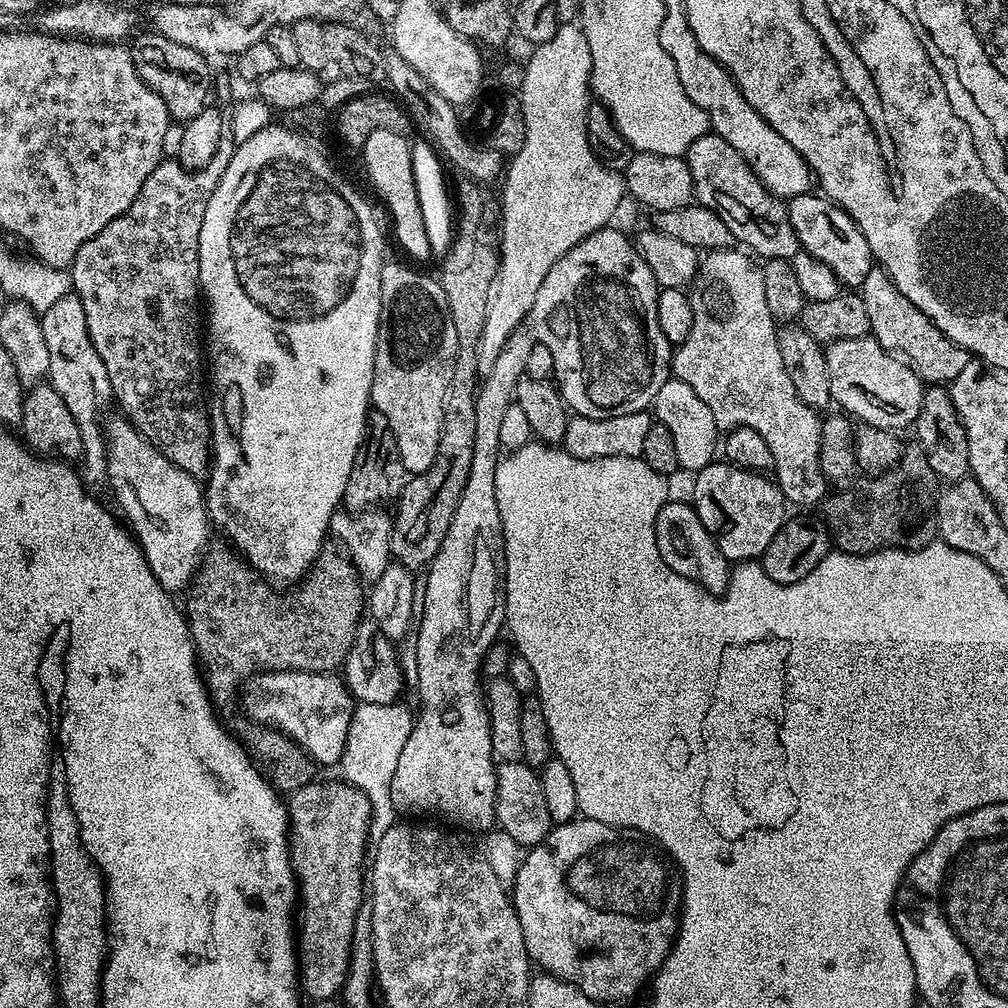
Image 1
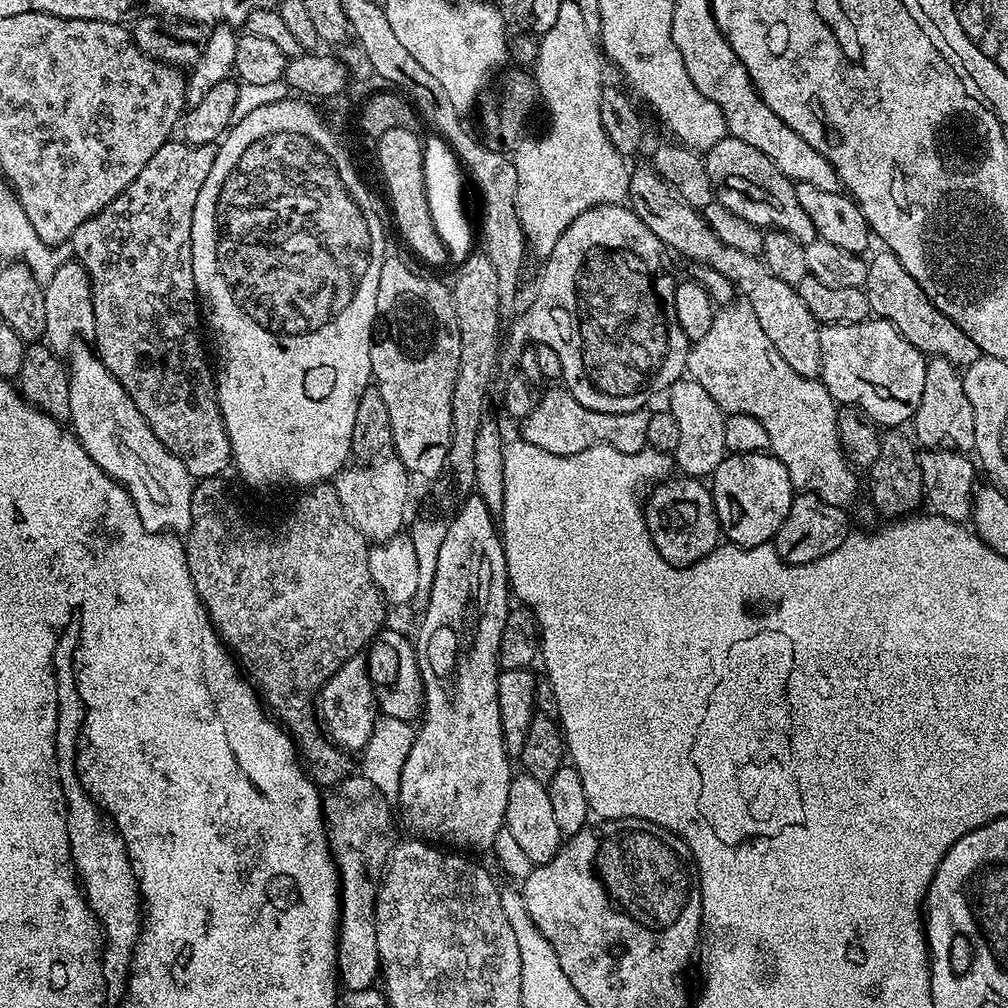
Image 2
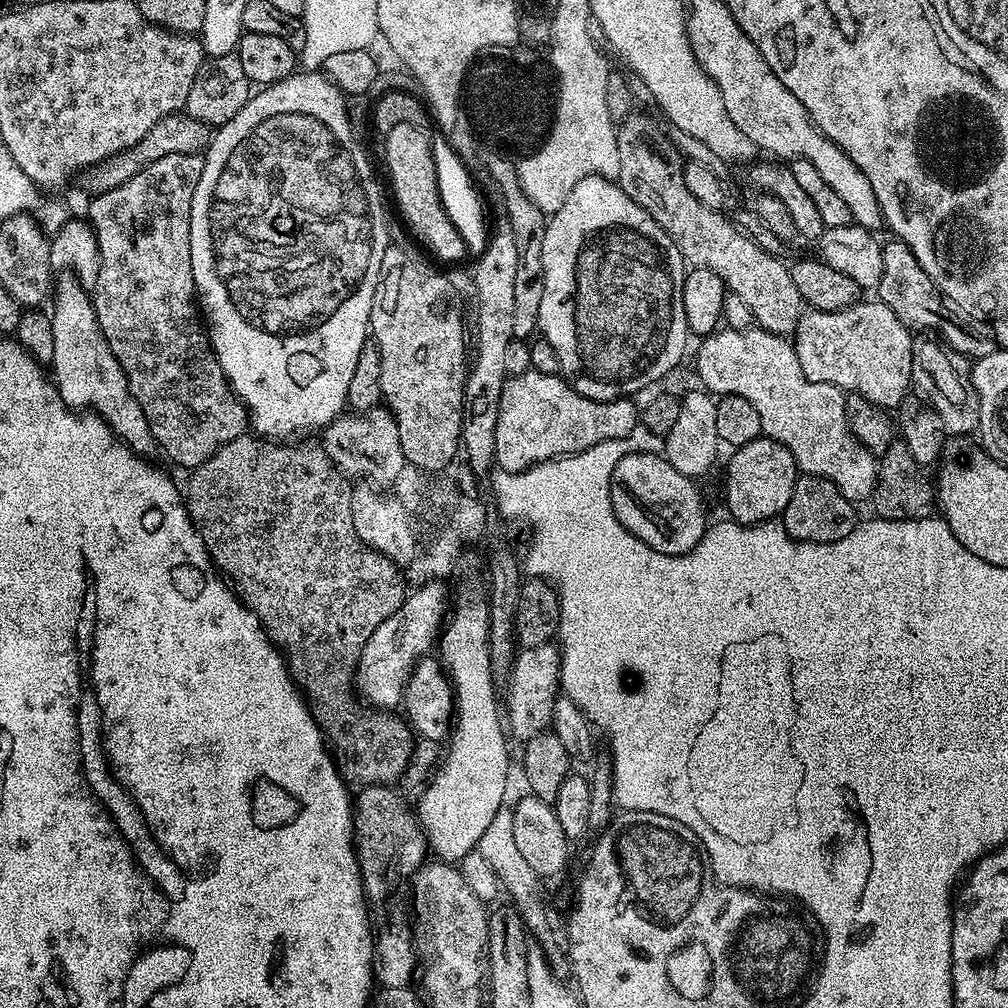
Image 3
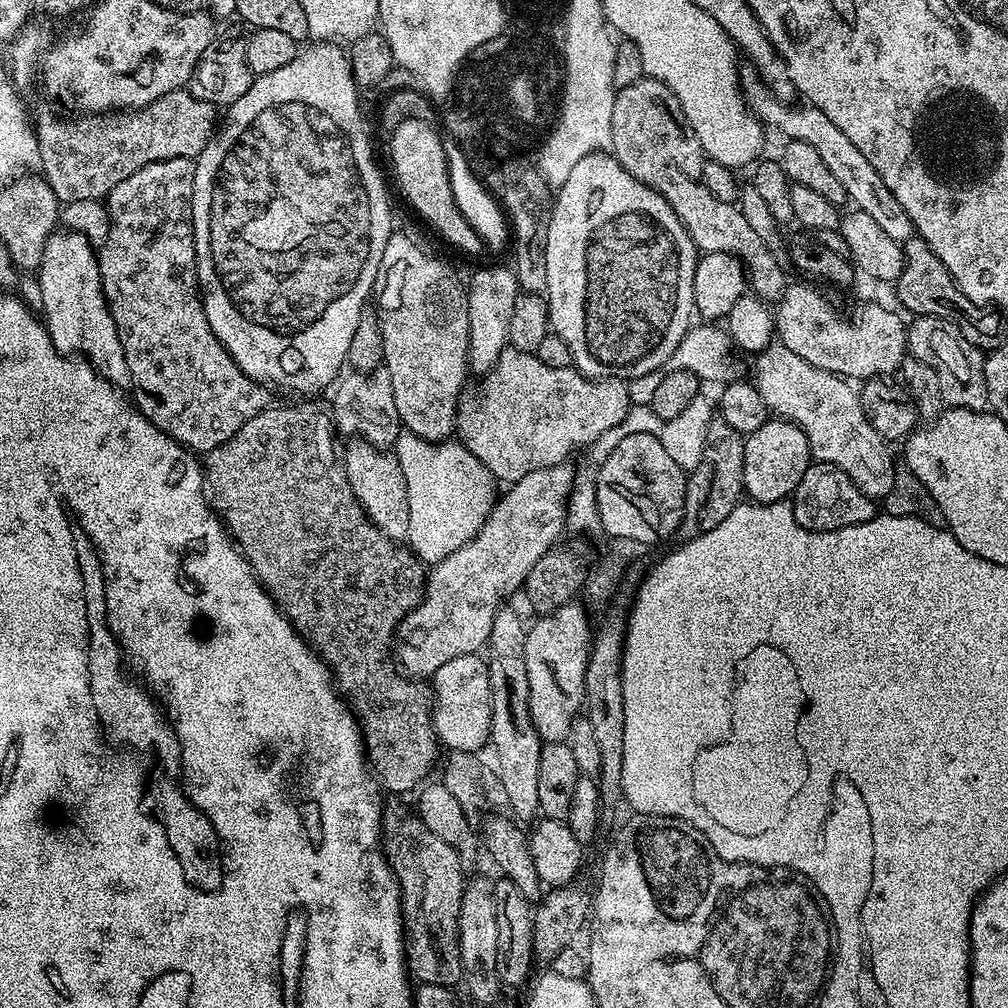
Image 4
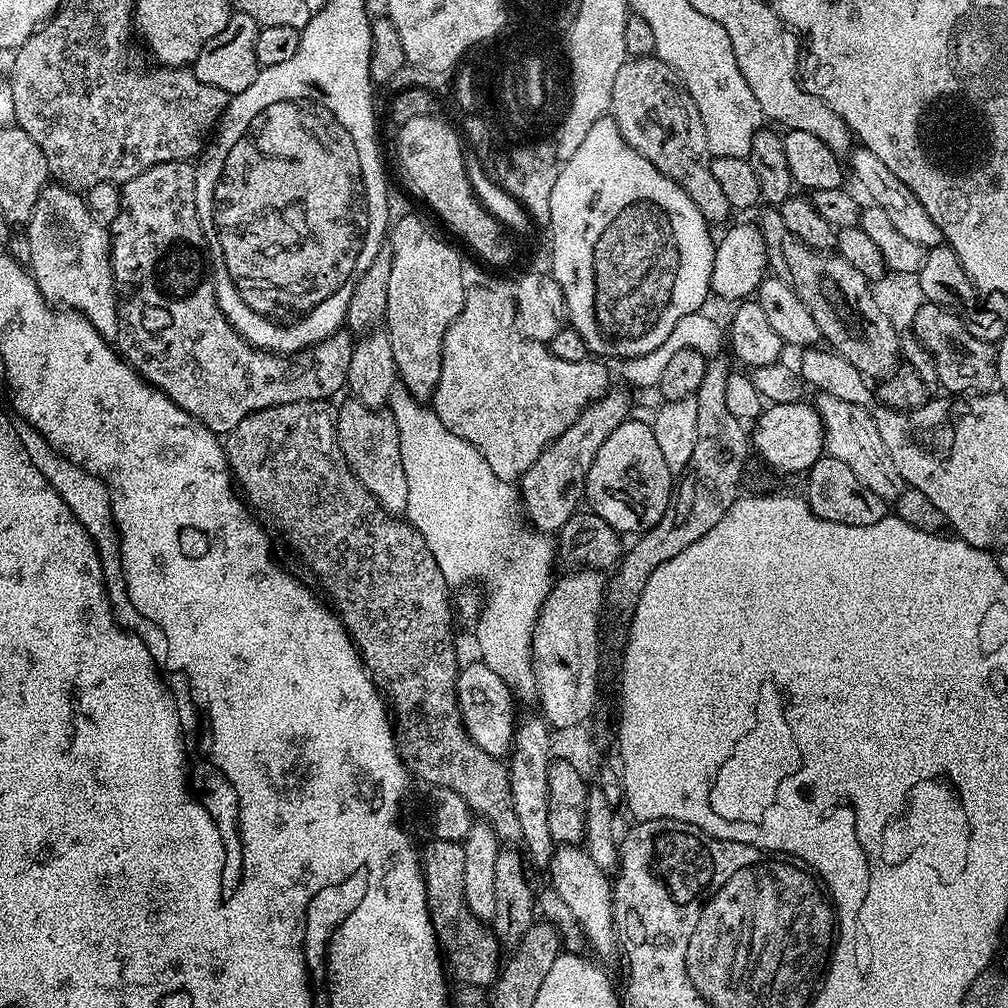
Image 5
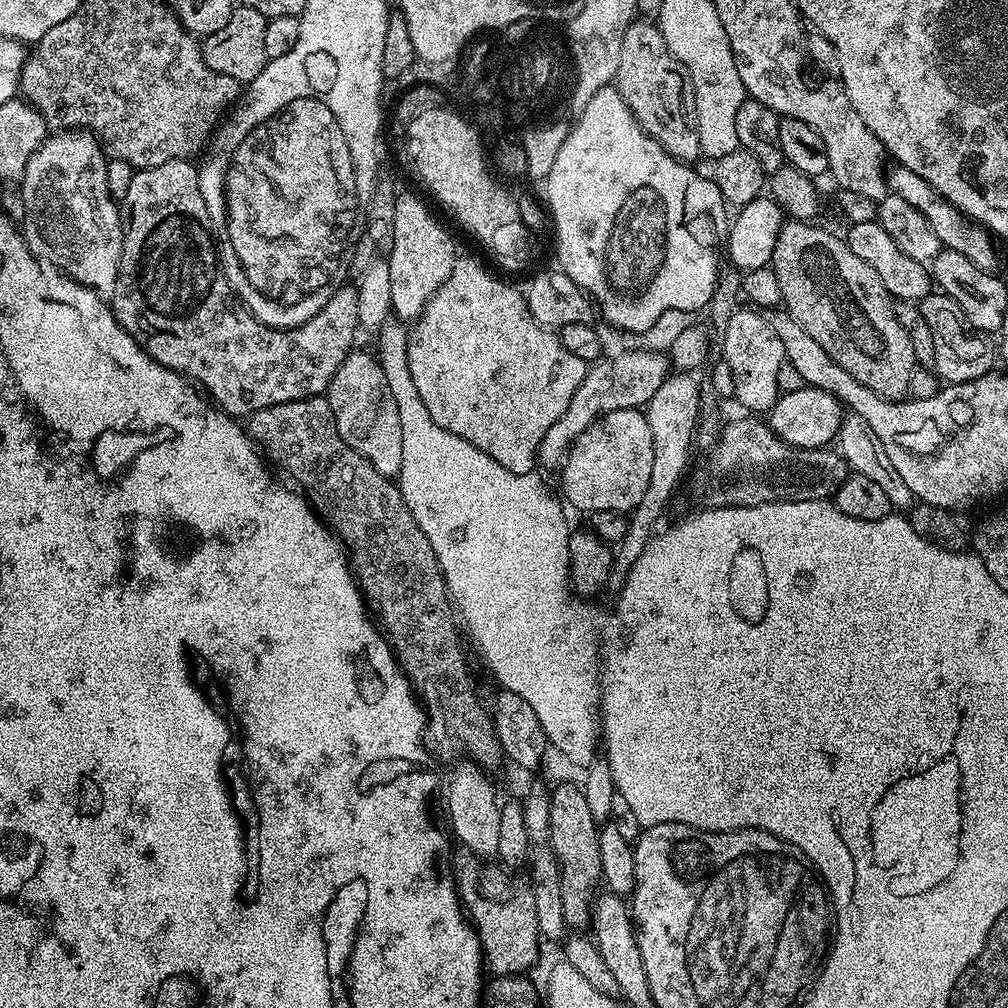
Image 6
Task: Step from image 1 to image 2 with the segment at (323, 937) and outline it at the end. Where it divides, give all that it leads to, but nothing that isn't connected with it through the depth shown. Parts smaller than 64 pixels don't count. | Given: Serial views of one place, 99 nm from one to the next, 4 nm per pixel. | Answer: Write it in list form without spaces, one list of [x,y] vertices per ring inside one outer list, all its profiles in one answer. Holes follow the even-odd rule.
[[[353,774],[342,783],[333,785],[322,800],[325,825],[329,829],[329,845],[341,884],[336,953],[338,980],[350,991],[373,987],[382,972],[377,946],[376,896],[388,858],[398,842],[394,830],[394,808],[390,803],[391,799],[362,774]]]

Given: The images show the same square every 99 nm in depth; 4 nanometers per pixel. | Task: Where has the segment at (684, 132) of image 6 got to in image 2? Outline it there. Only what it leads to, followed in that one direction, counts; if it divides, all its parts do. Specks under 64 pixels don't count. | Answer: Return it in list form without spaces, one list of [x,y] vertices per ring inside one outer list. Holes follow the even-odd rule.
[[[645,166],[631,169],[626,200],[632,211],[638,214],[638,218],[642,218],[642,222],[646,222],[646,226],[654,230],[656,237],[664,243],[665,249],[672,251],[673,248],[686,259],[692,260],[693,265],[705,264],[718,270],[718,274],[730,278],[737,293],[754,310],[754,318],[758,318],[758,326],[762,326],[766,338],[770,338],[774,350],[782,354],[786,366],[790,366],[794,374],[809,378],[819,377],[821,325],[814,318],[814,314],[810,314],[806,302],[802,302],[793,285],[774,278],[763,259],[742,254],[742,250],[734,250],[734,246],[726,246],[726,242],[722,242],[722,238],[718,238],[718,234],[710,230],[703,215],[684,203],[655,168]]]

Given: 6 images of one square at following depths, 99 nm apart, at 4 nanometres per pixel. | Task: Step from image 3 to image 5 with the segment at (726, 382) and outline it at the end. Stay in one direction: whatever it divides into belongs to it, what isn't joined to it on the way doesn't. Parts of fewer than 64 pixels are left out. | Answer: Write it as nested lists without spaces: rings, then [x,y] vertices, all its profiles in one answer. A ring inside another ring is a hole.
[[[823,394],[817,395],[814,407],[824,419],[824,450],[838,462],[846,462],[854,475],[862,481],[874,494],[878,494],[886,502],[895,502],[905,490],[904,479],[898,474],[898,466],[890,462],[890,454],[886,454],[886,445],[882,442],[882,434],[878,434],[876,420],[865,405],[854,402],[842,402],[842,398],[834,398]]]

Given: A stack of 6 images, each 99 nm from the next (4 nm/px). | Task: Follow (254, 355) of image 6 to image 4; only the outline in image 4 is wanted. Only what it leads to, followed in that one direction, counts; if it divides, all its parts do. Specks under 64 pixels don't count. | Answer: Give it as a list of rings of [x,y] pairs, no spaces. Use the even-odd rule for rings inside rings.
[[[170,158],[169,160],[159,160],[150,166],[142,166],[126,182],[118,182],[114,190],[110,190],[106,197],[106,207],[110,218],[110,230],[106,242],[98,252],[100,262],[100,281],[104,287],[104,297],[108,303],[110,314],[114,318],[114,326],[118,330],[118,338],[122,342],[122,354],[126,354],[126,366],[130,366],[130,389],[131,399],[135,407],[140,409],[147,420],[158,430],[165,432],[170,438],[174,438],[183,448],[188,449],[193,454],[206,454],[222,442],[226,442],[238,429],[254,414],[261,412],[263,408],[269,407],[273,403],[272,396],[265,385],[259,384],[257,380],[250,379],[245,372],[230,358],[226,346],[222,346],[220,339],[210,330],[210,322],[206,322],[204,313],[204,301],[200,295],[200,285],[196,279],[196,246],[192,243],[192,187],[194,186],[195,163],[186,158]]]

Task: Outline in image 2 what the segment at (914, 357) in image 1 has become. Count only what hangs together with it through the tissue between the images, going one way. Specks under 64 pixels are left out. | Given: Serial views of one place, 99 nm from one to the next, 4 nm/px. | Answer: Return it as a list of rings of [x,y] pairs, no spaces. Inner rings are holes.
[[[880,250],[873,260],[867,261],[868,273],[863,282],[863,290],[868,296],[869,309],[879,319],[889,320],[895,328],[910,342],[919,352],[923,352],[932,358],[948,360],[951,364],[957,366],[967,366],[979,356],[981,350],[974,346],[974,342],[968,335],[955,324],[949,316],[942,314],[914,278],[906,274],[906,266],[898,262],[898,258],[893,252]]]

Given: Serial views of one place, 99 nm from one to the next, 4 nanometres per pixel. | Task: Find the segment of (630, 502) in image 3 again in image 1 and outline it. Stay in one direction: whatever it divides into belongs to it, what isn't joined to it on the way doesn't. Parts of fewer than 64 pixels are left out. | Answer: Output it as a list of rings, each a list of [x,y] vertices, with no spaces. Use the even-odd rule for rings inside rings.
[[[669,499],[660,508],[656,516],[656,537],[662,562],[666,562],[666,566],[674,568],[679,576],[692,580],[714,596],[724,595],[724,591],[728,589],[730,561],[724,557],[722,550],[718,550],[718,542],[712,537],[710,530],[702,526],[702,518],[698,518],[696,509],[687,499]]]

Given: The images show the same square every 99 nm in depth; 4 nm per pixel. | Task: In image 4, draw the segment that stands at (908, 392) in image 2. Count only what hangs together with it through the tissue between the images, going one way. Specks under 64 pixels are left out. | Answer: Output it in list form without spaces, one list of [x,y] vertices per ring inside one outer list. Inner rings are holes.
[[[789,283],[775,305],[775,335],[779,343],[786,346],[786,350],[794,350],[794,354],[810,362],[810,366],[832,372],[835,376],[845,377],[852,382],[863,382],[876,377],[888,378],[899,373],[908,347],[906,324],[905,321],[900,321],[899,311],[874,303],[861,303],[847,320],[846,317],[839,316],[827,300],[811,288],[811,283],[808,284]]]

